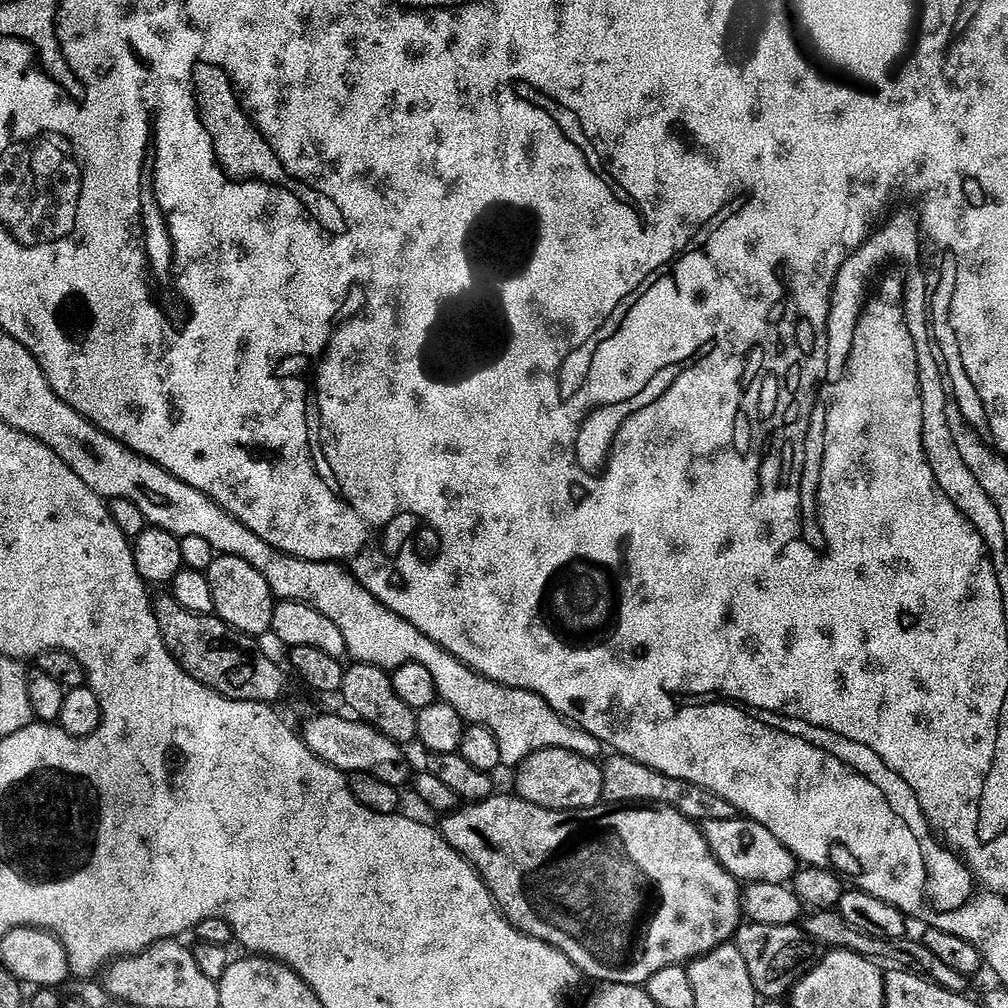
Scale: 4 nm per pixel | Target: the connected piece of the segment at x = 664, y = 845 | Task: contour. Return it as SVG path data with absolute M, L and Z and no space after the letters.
M494 794L488 800L477 804L465 803L447 813L438 824L438 831L455 852L459 852L484 879L484 885L491 892L497 908L519 932L533 936L556 948L576 967L577 973L589 976L592 980L605 980L605 985L630 984L647 985L648 980L658 970L687 965L698 956L727 944L735 937L742 923L742 888L736 879L716 861L708 849L701 829L693 821L687 820L680 812L672 808L659 806L612 806L604 812L603 807L574 810L573 812L555 812L542 806L534 806L515 794L500 796Z

